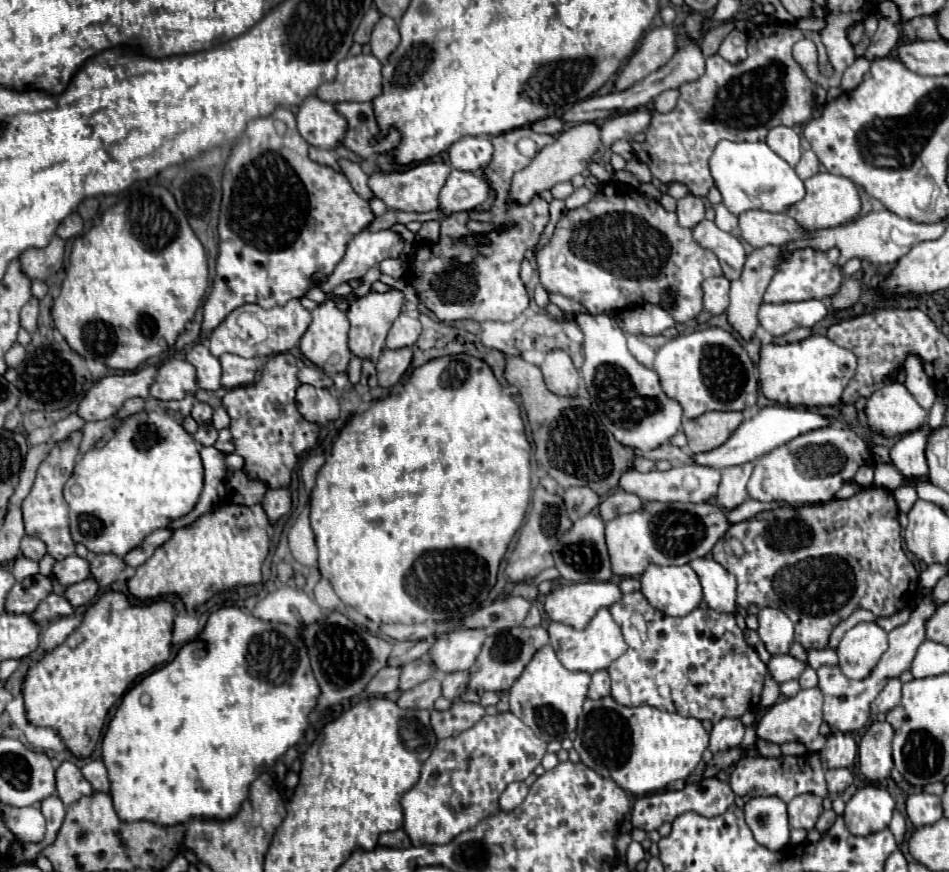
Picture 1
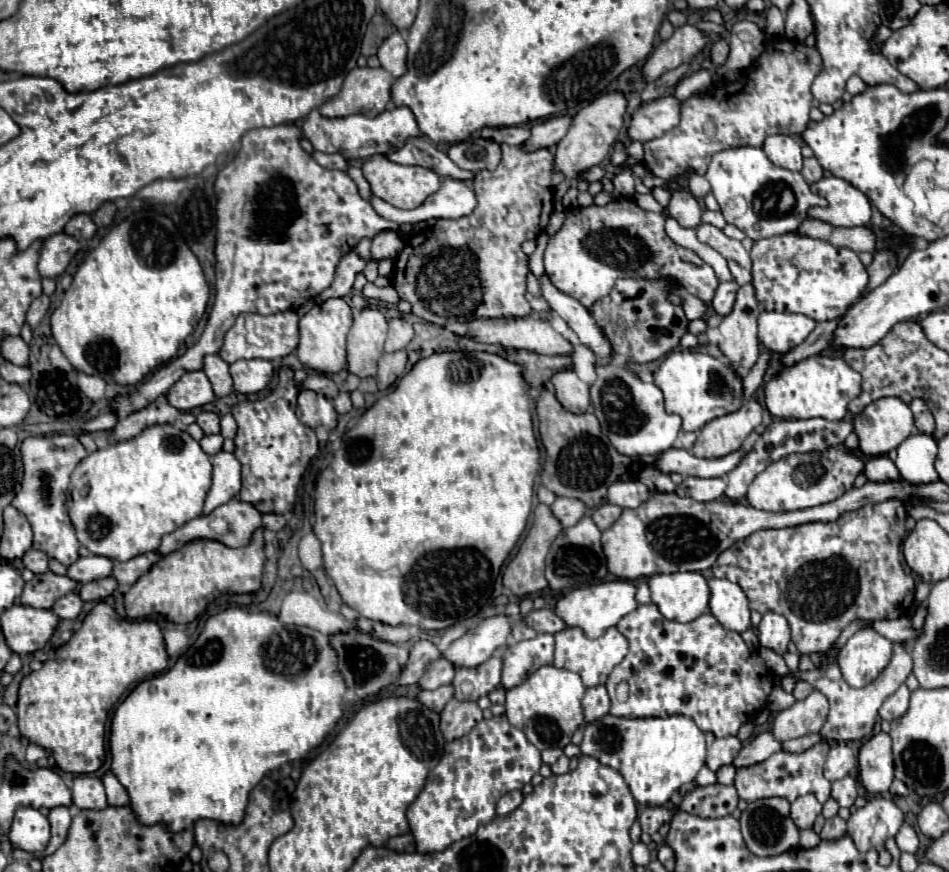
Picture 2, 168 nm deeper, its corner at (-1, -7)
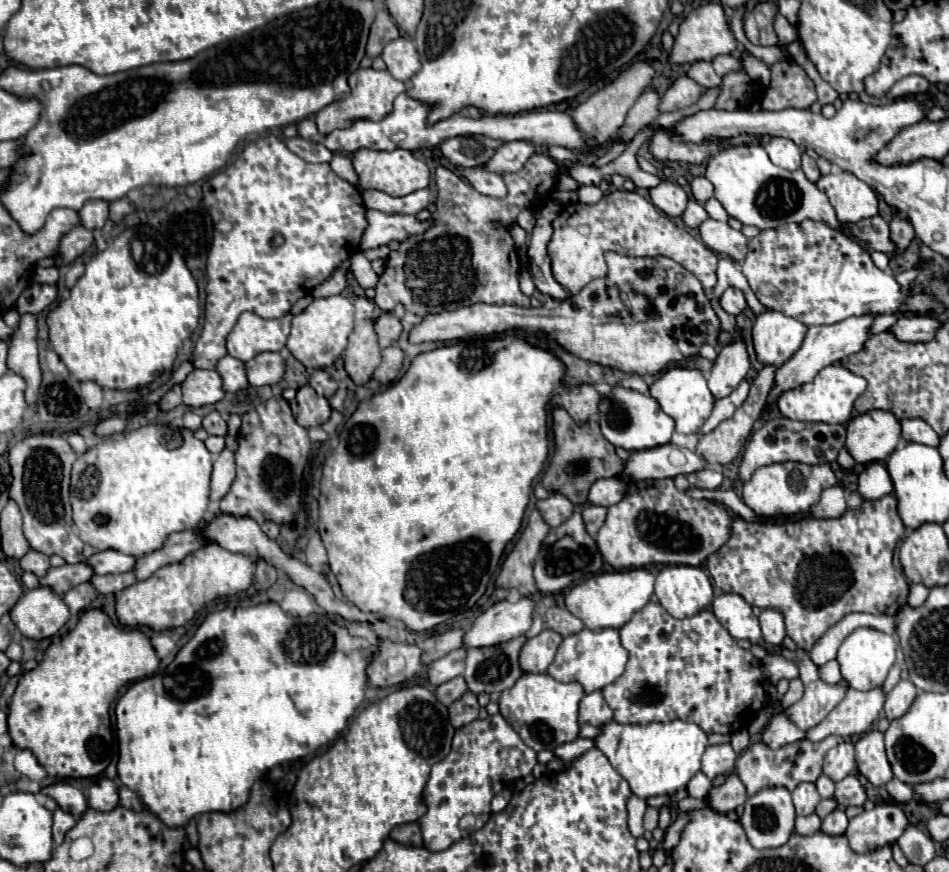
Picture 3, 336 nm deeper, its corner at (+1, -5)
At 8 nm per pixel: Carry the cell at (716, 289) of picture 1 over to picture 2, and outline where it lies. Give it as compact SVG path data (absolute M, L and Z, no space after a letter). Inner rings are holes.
M734 280L720 282L720 286L716 288L716 294L714 294L714 300L712 300L714 312L718 312L720 316L730 314L732 312L732 306L734 306L736 290L738 290L738 284Z

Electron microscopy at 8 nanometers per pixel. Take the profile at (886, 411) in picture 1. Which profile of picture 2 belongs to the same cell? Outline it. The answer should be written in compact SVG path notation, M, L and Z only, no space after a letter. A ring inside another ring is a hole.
M878 398L854 418L854 432L866 456L882 456L898 448L914 432L914 416L898 398Z

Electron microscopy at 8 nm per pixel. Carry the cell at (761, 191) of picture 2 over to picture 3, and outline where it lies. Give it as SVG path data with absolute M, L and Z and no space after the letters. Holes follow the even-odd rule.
M762 144L730 146L720 150L720 154L708 160L704 176L714 186L714 198L726 208L726 212L732 218L740 220L742 224L750 224L750 226L758 226L760 230L766 230L810 218L848 234L848 228L844 228L842 222L836 218L836 212L828 202L828 196L820 192L804 176L802 170L790 172L774 166Z

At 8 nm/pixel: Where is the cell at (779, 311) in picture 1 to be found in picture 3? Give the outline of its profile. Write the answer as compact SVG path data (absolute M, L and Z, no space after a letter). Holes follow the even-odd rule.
M776 310L756 316L752 326L752 342L756 358L764 366L784 364L800 346L806 336L806 326Z

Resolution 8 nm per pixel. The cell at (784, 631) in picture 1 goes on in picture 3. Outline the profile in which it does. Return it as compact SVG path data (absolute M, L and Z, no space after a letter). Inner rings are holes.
M762 610L760 618L760 628L764 634L764 642L772 644L772 646L780 646L784 636L786 636L786 628L784 628L784 618L778 610Z

